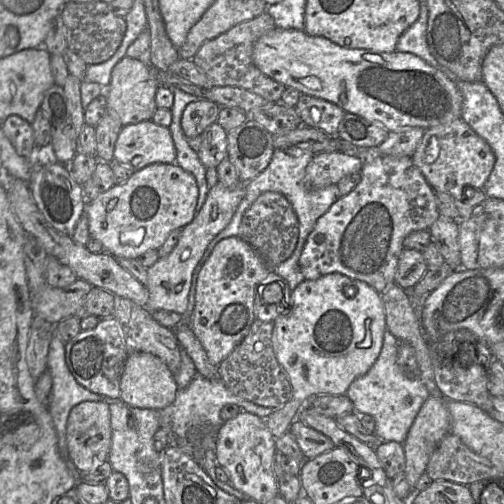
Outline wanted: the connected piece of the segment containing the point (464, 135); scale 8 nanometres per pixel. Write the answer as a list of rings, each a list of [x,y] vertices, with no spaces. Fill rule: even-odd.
[[[461,117],[427,129],[411,158],[434,192],[448,193],[454,199],[461,198],[465,187],[484,190],[495,164],[491,147]]]

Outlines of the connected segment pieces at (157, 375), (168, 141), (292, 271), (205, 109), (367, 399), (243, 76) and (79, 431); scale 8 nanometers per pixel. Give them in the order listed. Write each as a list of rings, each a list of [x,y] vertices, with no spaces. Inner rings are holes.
[[[147,352],[128,354],[120,377],[120,399],[124,403],[135,408],[161,410],[172,404],[177,392],[175,378],[160,358]]]
[[[144,120],[122,127],[114,148],[114,162],[140,170],[153,163],[176,162],[176,148],[169,127]]]
[[[275,149],[269,165],[256,177],[244,182],[246,193],[240,204],[238,205],[230,223],[209,243],[203,257],[198,264],[203,264],[205,259],[211,254],[215,246],[223,239],[231,236],[239,236],[239,228],[244,213],[249,209],[253,202],[264,192],[272,191],[282,194],[292,205],[299,224],[299,237],[293,254],[284,262],[274,268],[274,272],[282,277],[288,283],[291,291],[293,291],[301,282],[305,280],[299,267],[299,258],[303,251],[307,237],[313,230],[317,220],[325,214],[333,203],[337,201],[338,186],[329,185],[323,189],[312,190],[306,187],[305,174],[309,162],[314,157],[313,153],[304,153],[299,156],[292,156],[280,149]]]
[[[206,98],[189,103],[182,114],[181,127],[187,138],[201,135],[218,118],[220,106]]]
[[[386,330],[383,337],[383,345],[377,360],[364,375],[355,379],[350,384],[346,395],[350,398],[354,405],[354,412],[357,412],[358,414],[370,414],[373,416],[376,423],[375,434],[378,438],[385,441],[396,441],[403,444],[421,406],[430,396],[430,393],[419,376],[407,375],[398,365],[398,343],[398,339],[389,330]],[[406,397],[411,398],[411,404],[409,406],[406,406],[404,403],[404,399]]]
[[[265,11],[257,17],[241,22],[225,33],[205,42],[192,58],[194,64],[205,73],[213,86],[244,88],[269,102],[279,102],[286,86],[261,72],[253,61],[256,42],[276,27],[271,15]]]
[[[84,401],[74,406],[67,419],[66,441],[70,458],[81,473],[89,473],[107,461],[111,446],[109,404],[104,401]]]

